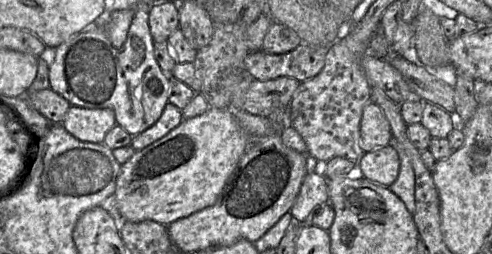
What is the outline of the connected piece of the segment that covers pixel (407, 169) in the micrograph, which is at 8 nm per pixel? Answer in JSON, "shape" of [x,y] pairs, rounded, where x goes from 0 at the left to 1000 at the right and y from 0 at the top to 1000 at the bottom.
{"shape":[[[799,539],[791,571],[799,575],[813,622],[813,669],[807,705],[789,740],[823,803],[827,827],[843,835],[843,685],[831,618],[819,579]]]}

